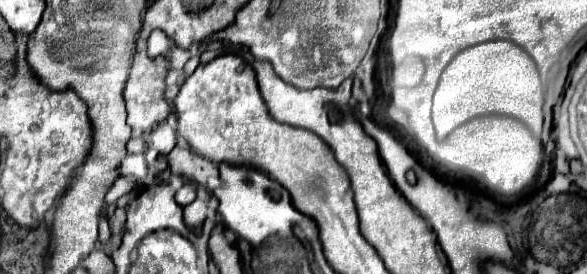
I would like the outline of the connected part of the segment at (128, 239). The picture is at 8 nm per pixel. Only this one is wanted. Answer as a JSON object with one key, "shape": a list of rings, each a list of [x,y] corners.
{"shape":[[[152,184],[150,188],[146,188],[144,192],[136,194],[130,200],[126,230],[124,230],[124,236],[122,236],[122,244],[118,246],[118,252],[122,252],[122,258],[126,254],[130,254],[144,236],[148,236],[148,234],[152,234],[160,228],[170,228],[170,230],[174,230],[182,236],[186,236],[190,232],[188,226],[184,224],[184,208],[174,202],[174,190],[172,190],[170,184]]]}

